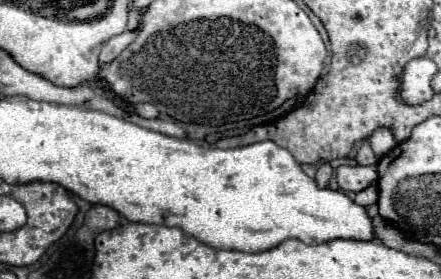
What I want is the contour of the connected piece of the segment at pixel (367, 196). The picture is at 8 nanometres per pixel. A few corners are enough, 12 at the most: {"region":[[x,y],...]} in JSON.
{"region":[[373,182],[367,190],[349,194],[353,202],[369,204],[377,202],[377,184]]}

